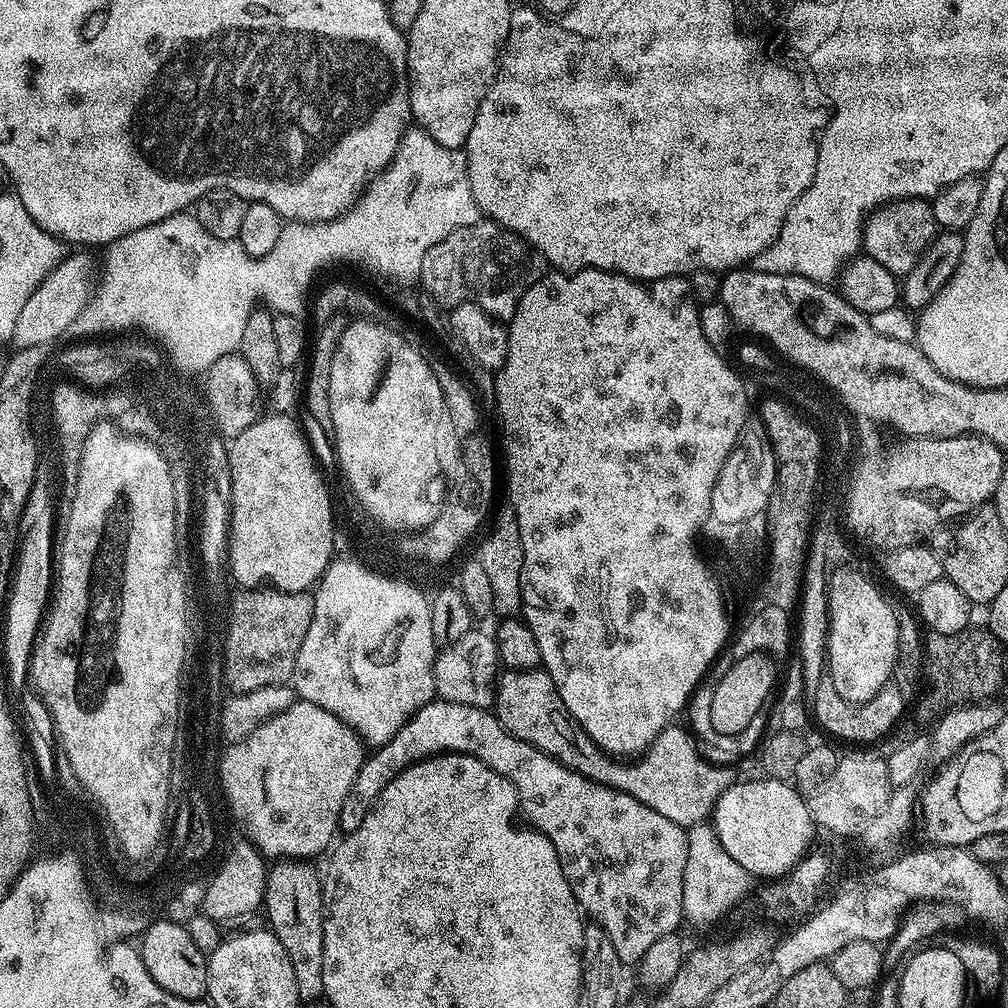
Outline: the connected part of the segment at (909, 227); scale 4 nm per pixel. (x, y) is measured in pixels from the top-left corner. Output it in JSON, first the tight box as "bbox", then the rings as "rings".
{"bbox":[862,199,938,278],"rings":[[[921,199],[897,201],[881,209],[867,225],[862,246],[865,253],[873,260],[885,266],[896,277],[903,278],[921,263],[922,253],[933,242],[936,232],[938,233],[938,225],[933,218],[931,205],[927,201]]]}

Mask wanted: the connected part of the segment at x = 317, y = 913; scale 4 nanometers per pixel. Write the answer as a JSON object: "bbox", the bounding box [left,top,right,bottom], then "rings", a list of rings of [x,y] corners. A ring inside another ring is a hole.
{"bbox":[263,858,326,1001],"rings":[[[284,858],[278,860],[280,868],[276,872],[268,869],[268,881],[264,887],[263,911],[268,911],[267,927],[282,942],[290,962],[294,966],[294,977],[298,984],[301,1001],[320,1000],[324,995],[322,986],[322,950],[324,949],[324,917],[326,915],[326,888],[320,885],[320,876],[316,873],[315,863],[304,858]]]}

